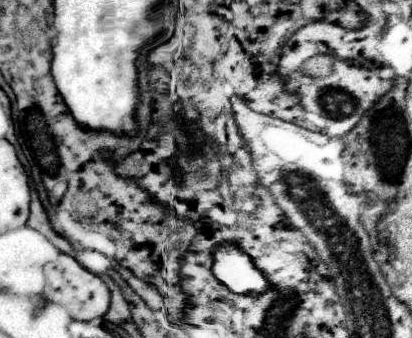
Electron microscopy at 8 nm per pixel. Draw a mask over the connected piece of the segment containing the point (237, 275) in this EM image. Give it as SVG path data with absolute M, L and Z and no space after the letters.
M225 245L225 249L215 247L221 251L219 255L213 253L213 275L215 279L225 285L231 293L239 295L261 295L265 291L275 289L261 269L255 267L253 259L237 245Z

